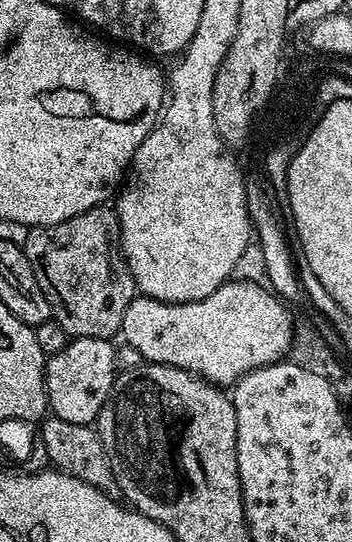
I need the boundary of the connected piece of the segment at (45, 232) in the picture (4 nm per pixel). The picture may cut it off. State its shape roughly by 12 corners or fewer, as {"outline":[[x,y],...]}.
{"outline":[[116,207],[30,227],[52,319],[116,337],[139,292]]}

